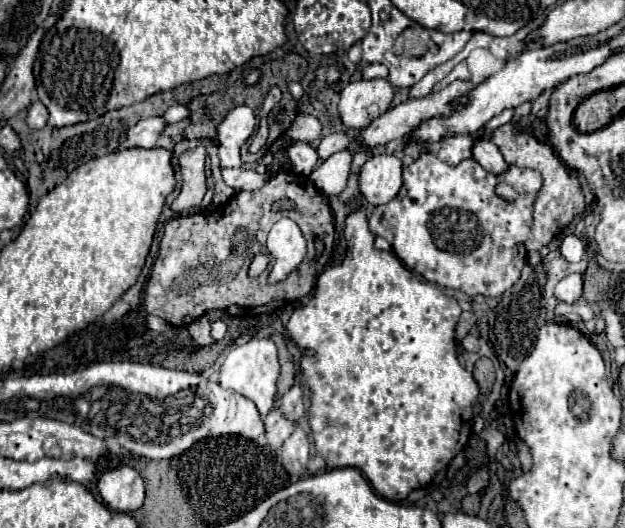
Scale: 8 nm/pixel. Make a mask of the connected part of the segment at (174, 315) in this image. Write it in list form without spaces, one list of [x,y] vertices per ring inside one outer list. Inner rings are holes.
[[[278,172],[274,174],[262,188],[252,190],[252,192],[238,192],[224,208],[204,216],[204,214],[190,214],[190,216],[178,216],[172,218],[172,222],[166,224],[162,240],[160,240],[160,250],[158,258],[152,266],[146,290],[144,290],[144,306],[146,312],[152,316],[160,316],[166,322],[174,326],[184,326],[200,318],[208,310],[230,310],[232,316],[246,316],[246,314],[266,314],[282,308],[286,302],[300,300],[310,294],[318,274],[324,270],[324,266],[330,260],[332,254],[332,244],[334,244],[334,224],[332,224],[332,212],[328,206],[328,200],[316,190],[316,186],[310,182],[310,178],[296,176],[290,172]],[[280,218],[292,218],[300,230],[304,232],[304,238],[308,242],[308,256],[300,264],[298,270],[294,270],[284,282],[278,282],[276,286],[270,286],[266,282],[266,272],[260,274],[258,278],[248,276],[250,262],[256,254],[266,252],[266,234],[272,228],[272,224]],[[320,238],[324,242],[324,252],[322,256],[316,256],[316,246],[314,240]]]

